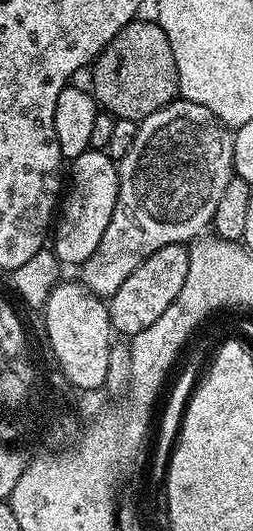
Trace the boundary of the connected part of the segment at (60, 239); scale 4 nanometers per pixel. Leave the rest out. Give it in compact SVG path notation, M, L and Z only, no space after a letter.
M90 148L82 155L71 158L70 165L72 178L69 181L67 178L66 192L58 205L50 249L61 266L80 267L86 259L90 259L90 255L94 255L94 247L98 247L102 234L112 222L118 195L118 165L107 152Z

